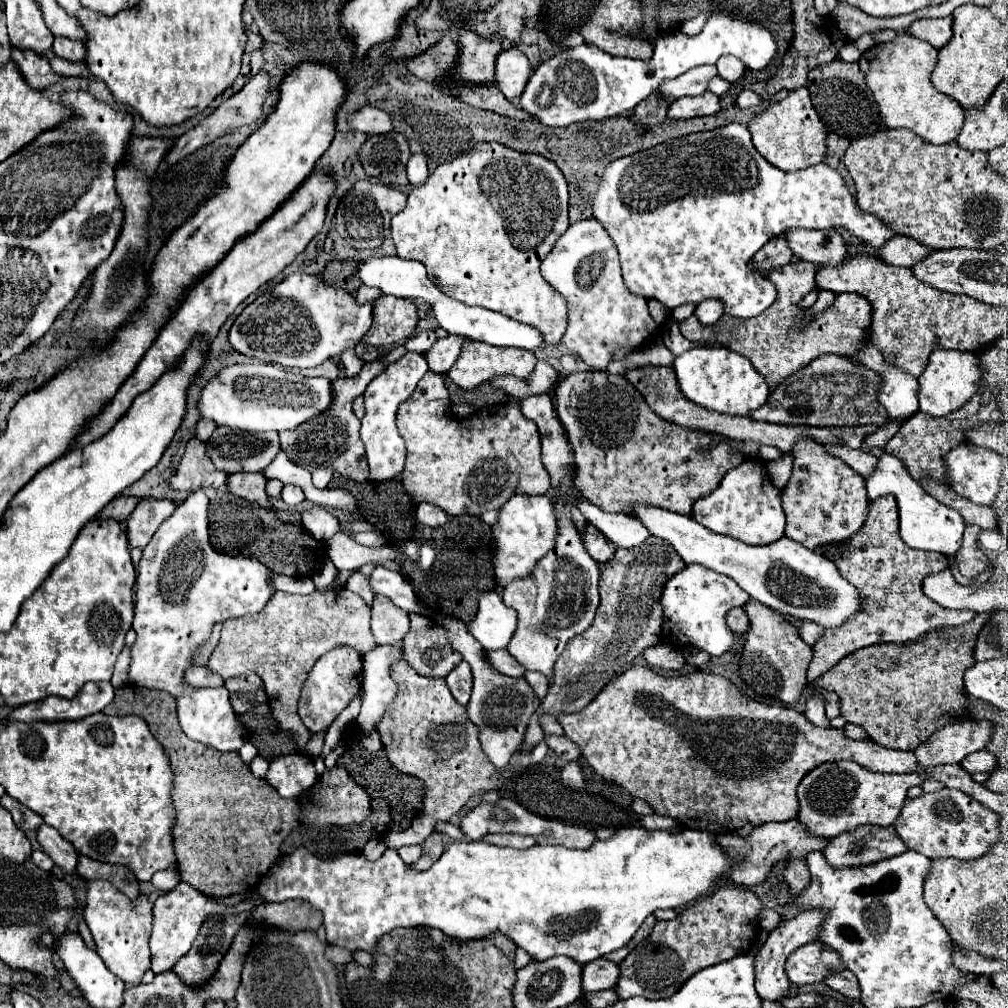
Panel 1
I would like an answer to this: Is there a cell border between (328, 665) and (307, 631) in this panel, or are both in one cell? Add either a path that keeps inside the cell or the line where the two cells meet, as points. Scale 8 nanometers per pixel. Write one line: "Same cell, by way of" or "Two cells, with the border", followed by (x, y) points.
Two cells, with the border (298, 711), (303, 684), (311, 668), (313, 668), (315, 662), (319, 661), (321, 656), (324, 656), (329, 650), (342, 645), (354, 646), (364, 655)

